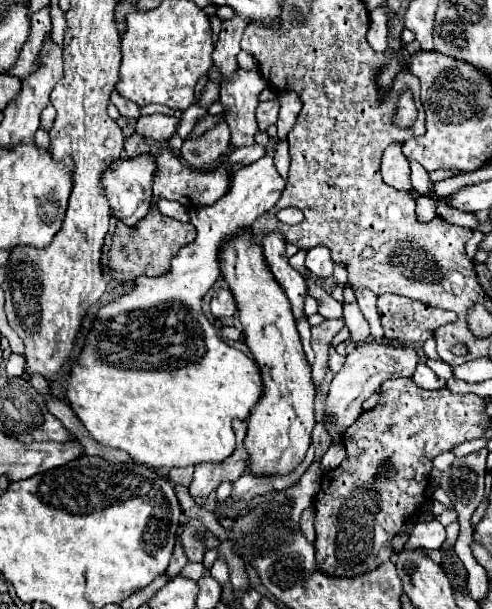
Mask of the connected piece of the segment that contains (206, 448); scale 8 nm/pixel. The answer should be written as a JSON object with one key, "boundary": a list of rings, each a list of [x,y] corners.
{"boundary":[[[272,157],[234,173],[228,193],[214,205],[190,209],[190,223],[198,235],[172,259],[172,269],[160,277],[138,277],[134,291],[98,309],[82,355],[68,379],[68,399],[86,425],[88,433],[106,447],[126,451],[136,463],[148,467],[190,467],[198,463],[222,463],[234,451],[232,421],[246,421],[250,409],[262,397],[262,375],[258,365],[242,351],[226,345],[216,327],[202,313],[202,297],[220,277],[220,249],[226,241],[248,231],[250,225],[276,205],[286,181],[278,175]]]}

